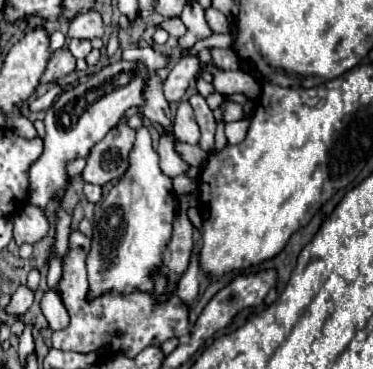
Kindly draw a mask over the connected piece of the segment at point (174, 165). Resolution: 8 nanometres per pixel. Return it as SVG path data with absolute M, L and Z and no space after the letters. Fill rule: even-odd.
M161 137L157 153L159 153L159 157L161 157L161 171L163 171L165 175L177 177L177 175L183 175L183 173L189 169L189 165L177 155L173 137Z

